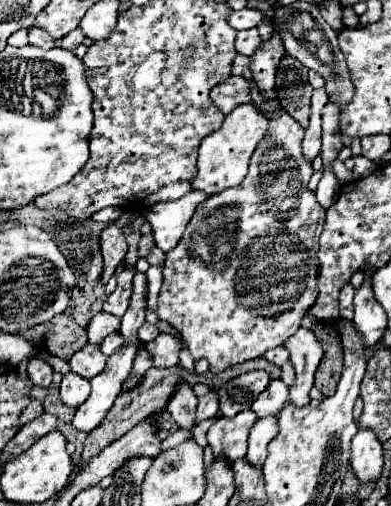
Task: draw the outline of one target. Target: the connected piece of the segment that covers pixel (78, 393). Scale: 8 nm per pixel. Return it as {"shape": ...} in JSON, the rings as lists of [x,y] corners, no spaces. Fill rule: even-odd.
{"shape":[[[67,372],[63,374],[63,380],[61,380],[61,400],[67,404],[67,406],[79,406],[83,400],[87,400],[91,392],[91,386],[89,386],[89,380],[75,374],[75,372]]]}

